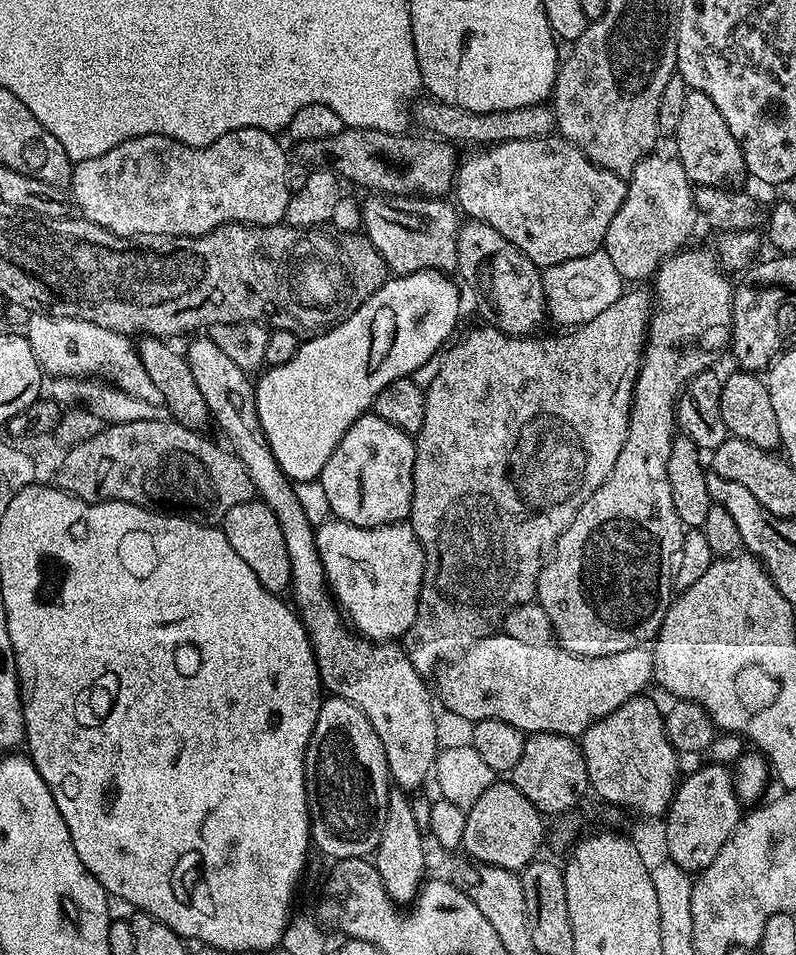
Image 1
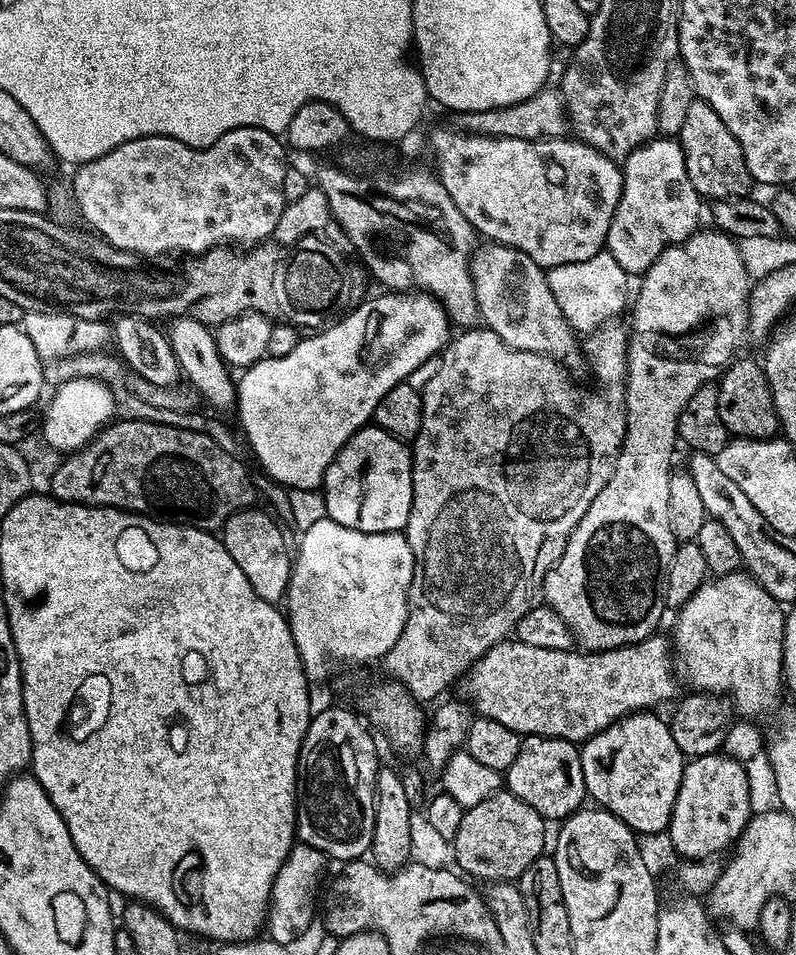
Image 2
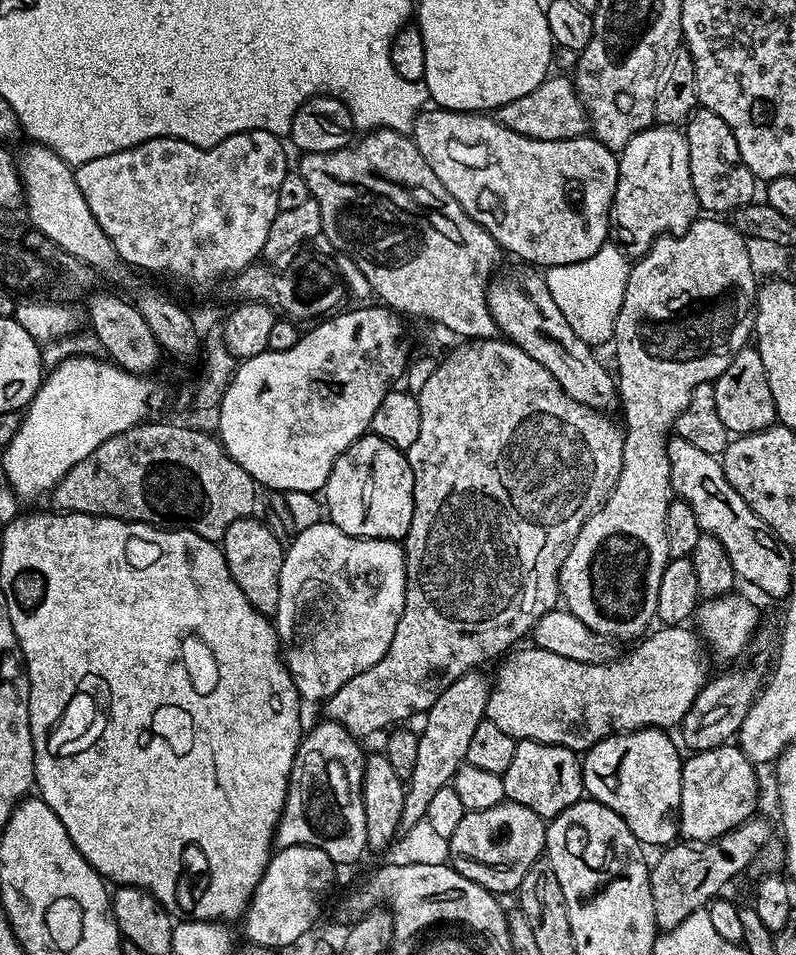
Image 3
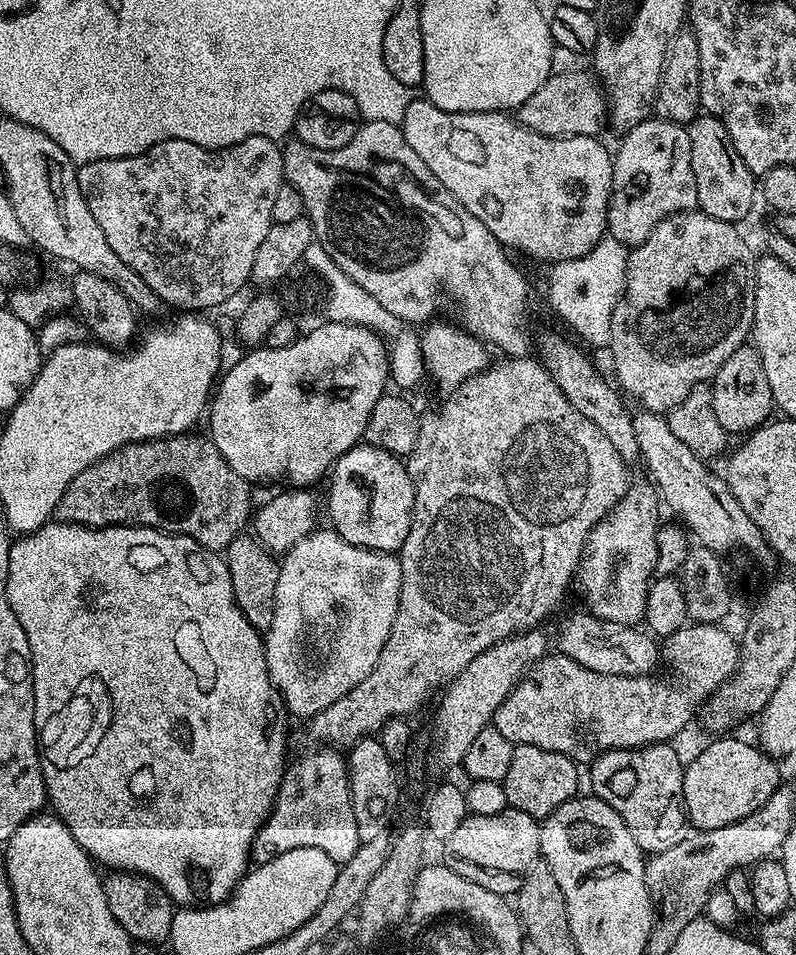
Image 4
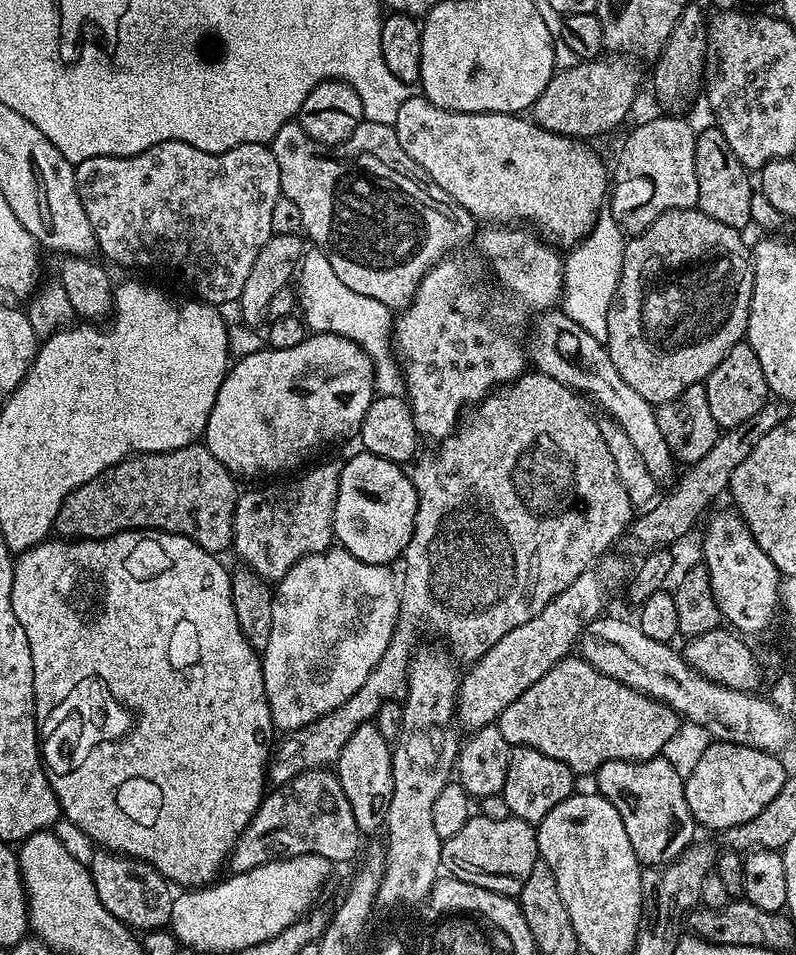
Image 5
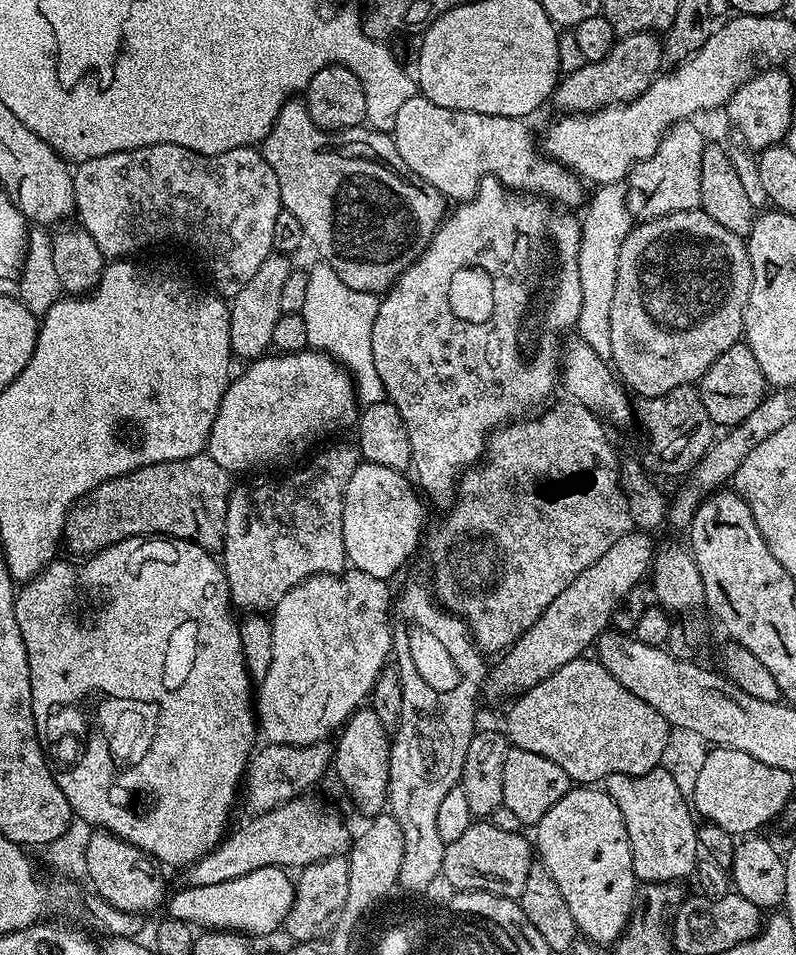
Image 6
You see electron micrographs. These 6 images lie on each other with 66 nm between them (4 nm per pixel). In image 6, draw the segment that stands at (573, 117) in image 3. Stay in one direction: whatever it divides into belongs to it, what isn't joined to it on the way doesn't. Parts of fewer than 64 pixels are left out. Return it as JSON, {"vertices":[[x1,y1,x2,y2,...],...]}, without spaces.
{"vertices":[[630,32,621,35,615,46,602,58,593,64,584,63,578,70,561,75,555,90,552,92,551,107,557,108,560,114,583,114,586,112,597,112,603,108,612,108,616,104,628,104,637,100,650,85,661,75,664,64,664,46,661,37,647,32]]}

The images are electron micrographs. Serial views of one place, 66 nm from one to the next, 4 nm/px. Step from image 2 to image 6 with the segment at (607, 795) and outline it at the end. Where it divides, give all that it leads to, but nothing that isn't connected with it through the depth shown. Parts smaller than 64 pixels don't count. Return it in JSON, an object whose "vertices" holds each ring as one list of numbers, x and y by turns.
{"vertices":[[661,766,641,776,614,774,606,781,606,791,618,810,622,810,637,881,670,884,683,881,683,876,691,877,695,873,698,863,698,824,692,821,694,812,689,797,682,794,671,774]]}

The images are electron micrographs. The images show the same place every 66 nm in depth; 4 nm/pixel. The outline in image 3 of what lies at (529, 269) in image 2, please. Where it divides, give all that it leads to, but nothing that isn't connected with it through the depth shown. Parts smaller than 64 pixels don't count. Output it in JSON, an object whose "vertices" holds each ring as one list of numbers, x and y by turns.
{"vertices":[[521,267,521,272,513,276,497,275,488,285,488,309,497,329,511,343,517,344,523,352,530,354,556,379,556,387,561,393,582,406,590,406,596,412,612,414,620,407,618,381,611,371,600,365,593,345,582,342,578,334,566,322,562,310,554,302,554,294,546,286,543,275,535,267]]}

